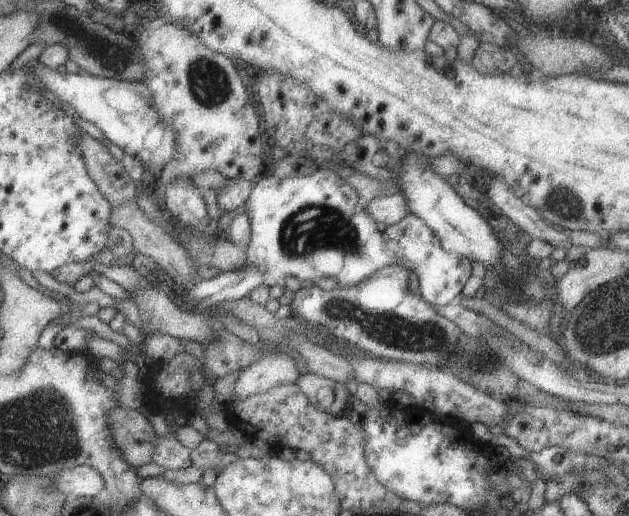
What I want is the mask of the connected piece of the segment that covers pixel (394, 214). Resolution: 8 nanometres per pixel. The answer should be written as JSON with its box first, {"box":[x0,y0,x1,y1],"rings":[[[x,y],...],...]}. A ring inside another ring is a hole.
{"box":[363,194,409,226],"rings":[[[401,194],[375,196],[365,204],[363,210],[365,210],[367,218],[371,218],[375,224],[385,224],[385,226],[393,226],[409,214],[407,200]]]}

